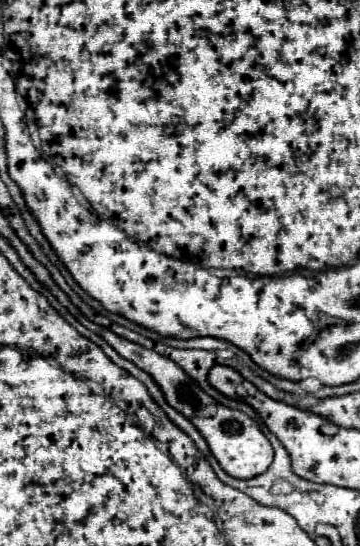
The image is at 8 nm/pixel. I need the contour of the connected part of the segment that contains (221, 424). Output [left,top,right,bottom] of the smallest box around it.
[191,404,273,480]

